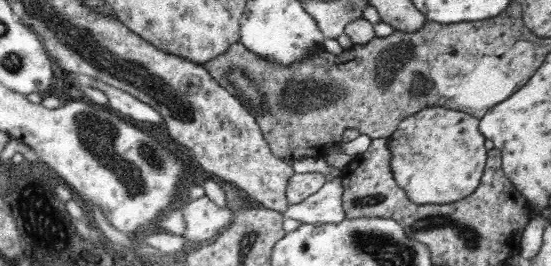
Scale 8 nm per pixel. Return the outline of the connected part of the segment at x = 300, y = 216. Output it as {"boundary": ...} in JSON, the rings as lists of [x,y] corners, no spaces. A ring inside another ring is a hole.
{"boundary":[[[342,177],[330,178],[326,186],[320,188],[318,195],[312,196],[302,206],[291,206],[287,218],[298,220],[303,225],[340,226],[348,220],[343,209],[345,188]]]}

